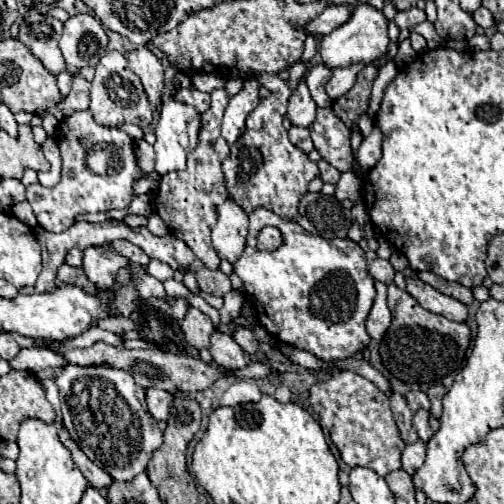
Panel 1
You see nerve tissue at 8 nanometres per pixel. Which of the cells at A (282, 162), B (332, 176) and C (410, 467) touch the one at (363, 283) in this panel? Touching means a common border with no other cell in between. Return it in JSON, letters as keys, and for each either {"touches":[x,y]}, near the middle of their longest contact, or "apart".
{"A":{"touches":[273,212]},"B":"apart","C":"apart"}

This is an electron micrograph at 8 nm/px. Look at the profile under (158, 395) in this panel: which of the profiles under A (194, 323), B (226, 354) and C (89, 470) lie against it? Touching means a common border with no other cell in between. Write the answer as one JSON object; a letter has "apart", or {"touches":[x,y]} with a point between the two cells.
{"A":"apart","B":"apart","C":"apart"}

